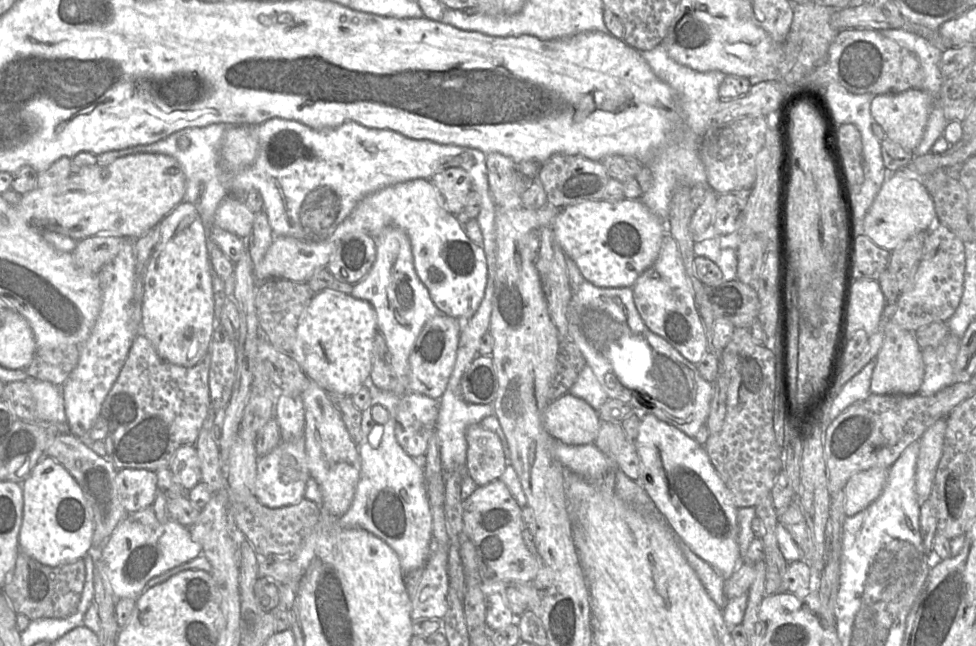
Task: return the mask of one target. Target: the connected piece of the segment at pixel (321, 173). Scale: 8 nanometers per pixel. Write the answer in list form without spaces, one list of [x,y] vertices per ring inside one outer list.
[[[272,118],[252,126],[258,141],[255,161],[249,167],[230,173],[222,166],[219,158],[221,140],[228,126],[231,125],[212,124],[206,127],[182,129],[151,144],[98,154],[97,162],[107,165],[119,157],[140,153],[171,156],[180,164],[185,175],[186,190],[183,200],[195,205],[206,230],[213,224],[216,209],[226,196],[242,195],[257,190],[263,198],[263,211],[267,215],[273,235],[289,236],[306,242],[321,242],[329,238],[366,195],[417,178],[430,180],[436,173],[450,167],[460,167],[469,174],[472,189],[480,196],[481,206],[484,206],[484,201],[493,202],[487,177],[487,154],[478,149],[411,139],[392,130],[367,128],[355,122],[346,122],[337,128],[320,130],[298,121]]]

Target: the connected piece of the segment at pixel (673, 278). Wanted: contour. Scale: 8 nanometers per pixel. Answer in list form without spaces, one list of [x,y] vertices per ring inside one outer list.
[[[670,234],[663,237],[656,260],[637,278],[632,293],[635,307],[646,327],[667,341],[685,359],[698,364],[707,353],[706,330],[679,249]]]

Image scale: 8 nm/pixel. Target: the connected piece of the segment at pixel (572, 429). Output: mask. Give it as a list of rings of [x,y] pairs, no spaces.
[[[570,393],[549,402],[543,413],[546,431],[555,440],[567,445],[594,443],[600,421],[596,410]]]

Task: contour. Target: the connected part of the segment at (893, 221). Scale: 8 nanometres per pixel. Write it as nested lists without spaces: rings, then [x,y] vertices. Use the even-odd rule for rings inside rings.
[[[905,169],[888,173],[888,177],[871,205],[863,225],[863,234],[877,246],[894,251],[911,236],[930,229],[937,221],[934,201],[916,174],[907,174]]]

